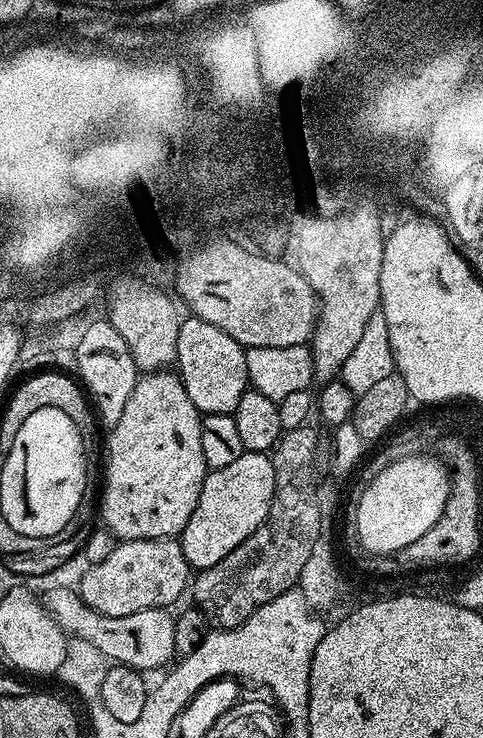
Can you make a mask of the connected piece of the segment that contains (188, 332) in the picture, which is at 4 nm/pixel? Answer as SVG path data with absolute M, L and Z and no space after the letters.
M194 315L181 319L174 364L190 402L204 416L235 413L242 394L249 391L245 351L244 345L230 338L226 330L218 330L218 326L210 326L210 322Z

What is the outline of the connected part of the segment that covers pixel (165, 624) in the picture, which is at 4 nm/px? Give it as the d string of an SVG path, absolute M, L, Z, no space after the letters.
M56 588L46 599L46 607L69 637L85 639L100 648L109 662L125 668L135 668L141 673L152 669L163 669L173 663L175 650L175 619L163 608L138 610L125 616L103 616L98 614L80 597L79 591Z

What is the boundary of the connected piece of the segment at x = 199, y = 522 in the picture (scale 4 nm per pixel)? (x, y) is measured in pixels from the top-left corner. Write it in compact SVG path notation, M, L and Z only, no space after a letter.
M245 451L236 461L230 462L230 466L211 469L204 477L202 494L198 494L198 506L194 506L190 522L186 522L178 537L189 569L214 566L222 562L230 550L246 542L246 538L267 521L274 490L274 466L267 452Z

